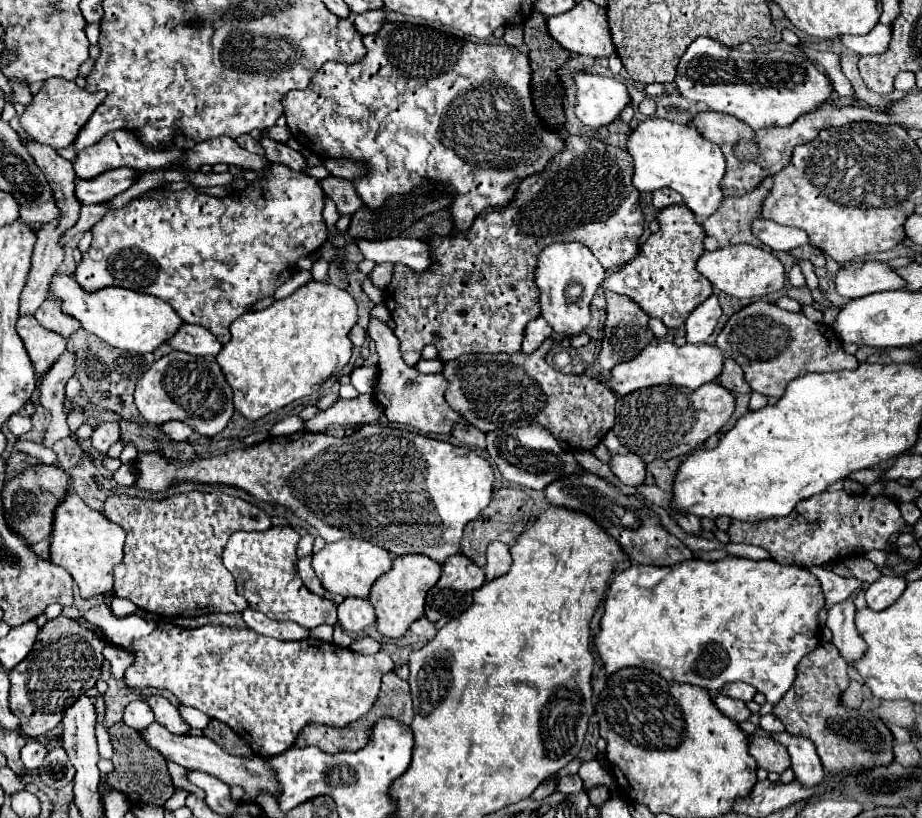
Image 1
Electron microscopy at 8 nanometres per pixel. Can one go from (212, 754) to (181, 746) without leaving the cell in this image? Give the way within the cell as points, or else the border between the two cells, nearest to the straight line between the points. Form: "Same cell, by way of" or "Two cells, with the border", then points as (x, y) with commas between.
Same cell, by way of (187, 751)

